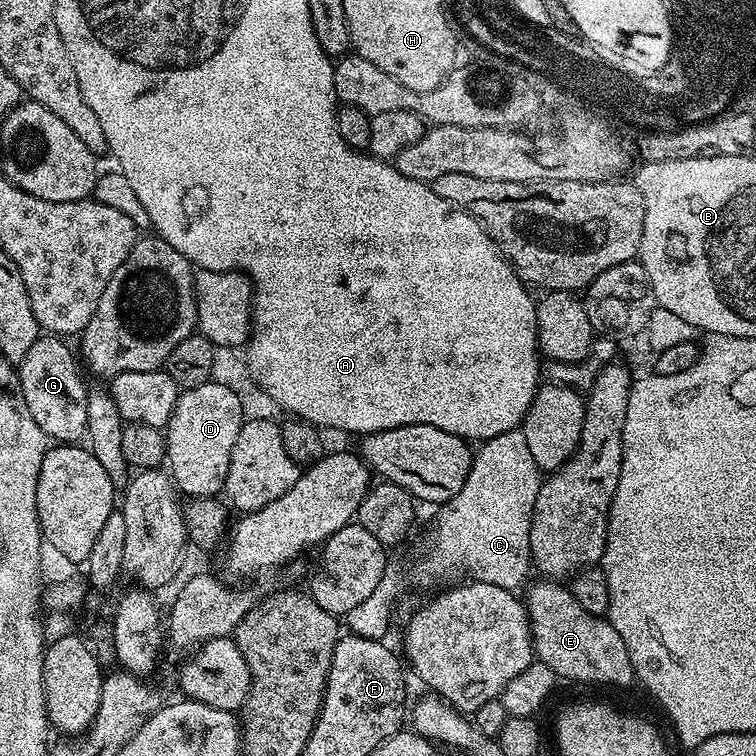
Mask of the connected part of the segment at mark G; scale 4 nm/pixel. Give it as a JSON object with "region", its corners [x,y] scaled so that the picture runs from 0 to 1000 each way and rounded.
{"region":[[[66,442],[49,446],[25,478],[24,507],[41,552],[58,574],[70,583],[98,587],[107,583],[115,573],[116,513],[111,511],[98,471],[86,455],[89,454],[83,448]]]}

